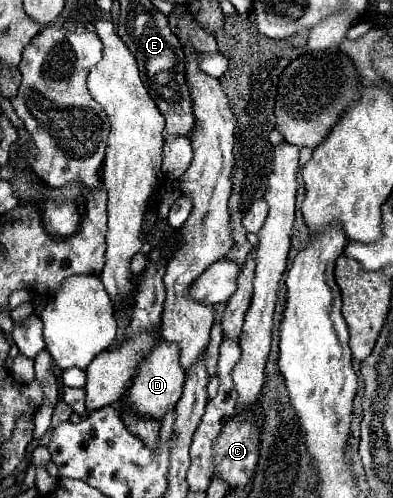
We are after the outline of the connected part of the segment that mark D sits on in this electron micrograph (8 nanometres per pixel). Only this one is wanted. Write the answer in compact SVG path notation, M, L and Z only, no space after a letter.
M160 339L156 343L156 347L142 359L138 373L134 377L134 383L128 391L128 407L134 407L140 415L154 415L154 419L160 419L162 413L170 411L170 407L174 407L178 403L178 399L182 397L182 387L184 387L184 377L186 371L180 365L180 351L178 351L178 343L168 343L164 339Z

